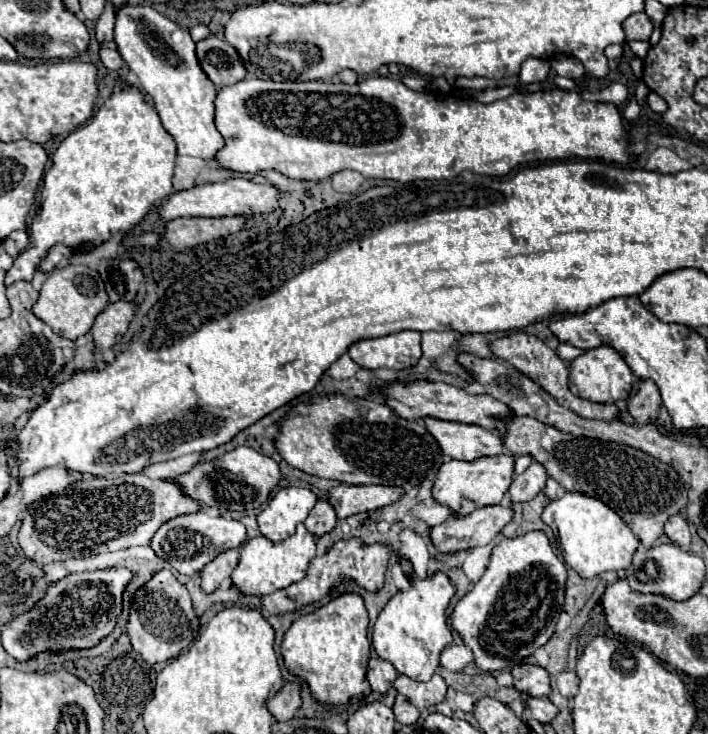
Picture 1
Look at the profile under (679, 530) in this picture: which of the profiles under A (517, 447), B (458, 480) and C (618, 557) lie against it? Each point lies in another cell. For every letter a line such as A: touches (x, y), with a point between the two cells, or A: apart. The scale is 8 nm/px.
A: touches (668, 519)
B: apart
C: apart

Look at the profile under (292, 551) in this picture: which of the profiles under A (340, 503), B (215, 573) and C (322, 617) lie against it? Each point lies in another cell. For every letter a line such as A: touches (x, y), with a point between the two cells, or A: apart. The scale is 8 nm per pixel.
A: apart
B: touches (236, 565)
C: apart

